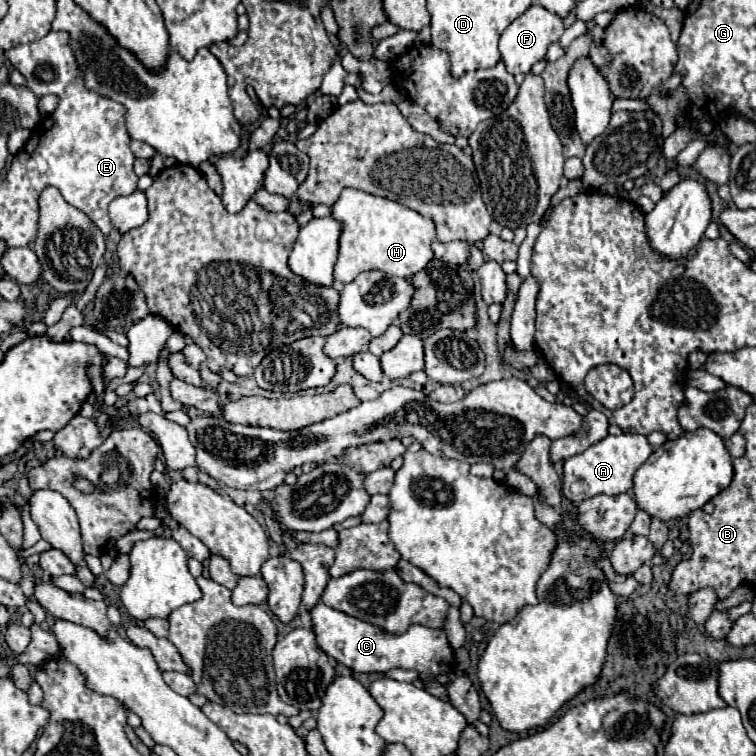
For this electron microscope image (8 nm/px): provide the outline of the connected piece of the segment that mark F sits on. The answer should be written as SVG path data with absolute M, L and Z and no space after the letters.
M532 4L500 36L500 52L502 52L502 60L506 62L506 68L514 76L516 74L528 74L530 68L546 56L546 50L548 50L550 42L560 40L560 36L564 34L564 30L566 30L566 26L564 26L564 18L562 16L546 10L540 4Z

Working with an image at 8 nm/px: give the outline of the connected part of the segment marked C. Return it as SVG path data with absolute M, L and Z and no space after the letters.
M322 602L310 610L310 616L316 632L316 644L336 662L348 666L352 672L386 672L390 668L414 670L420 674L420 680L426 682L426 692L440 700L450 700L446 686L436 680L438 676L454 670L454 650L450 648L442 628L412 624L404 634L390 634L374 624L348 616Z

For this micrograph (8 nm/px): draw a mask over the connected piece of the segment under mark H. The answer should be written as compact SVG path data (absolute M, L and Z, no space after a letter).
M346 188L340 200L332 206L332 216L344 224L338 262L334 266L334 280L342 284L352 282L360 272L366 270L382 270L392 276L412 278L434 258L430 248L430 244L436 240L434 220L394 200L356 188Z

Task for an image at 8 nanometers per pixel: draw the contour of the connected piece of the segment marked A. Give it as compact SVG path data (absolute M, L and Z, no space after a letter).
M620 434L620 436L606 436L604 440L596 442L582 454L576 454L564 462L562 470L562 494L572 502L580 504L598 494L624 494L632 490L632 478L638 466L642 466L648 456L654 452L648 438L642 434Z

